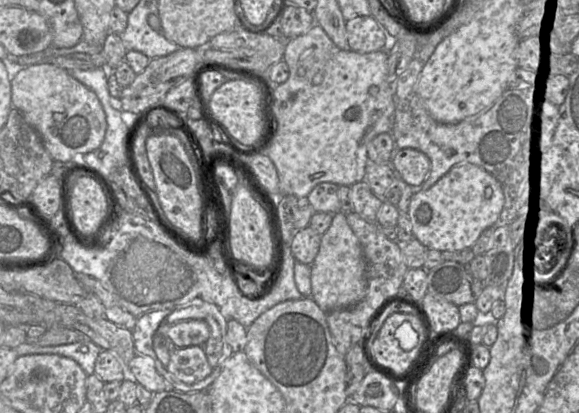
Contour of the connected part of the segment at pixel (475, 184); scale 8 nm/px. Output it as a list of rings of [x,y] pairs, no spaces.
[[[459,163],[426,190],[416,190],[408,207],[413,237],[429,249],[471,249],[481,233],[494,226],[504,204],[500,183],[483,168]]]

